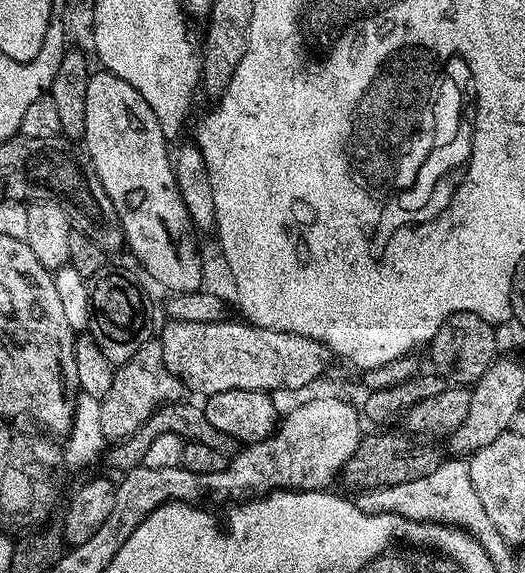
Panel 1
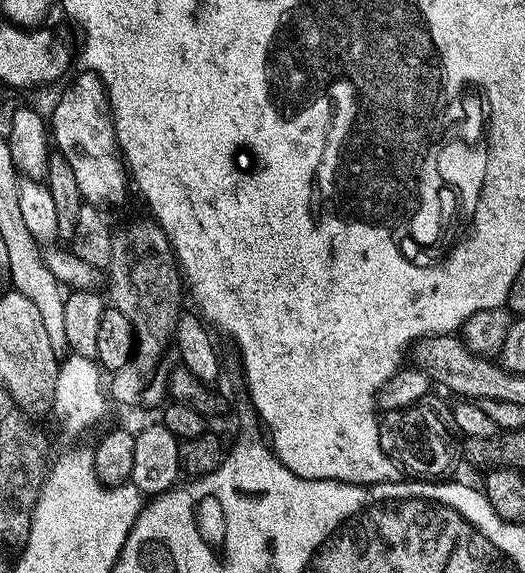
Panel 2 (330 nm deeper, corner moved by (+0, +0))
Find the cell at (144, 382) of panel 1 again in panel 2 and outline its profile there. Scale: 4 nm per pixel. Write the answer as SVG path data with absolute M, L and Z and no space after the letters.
M147 219L128 220L112 228L112 260L106 269L107 295L111 307L126 314L134 337L132 357L126 366L122 366L122 370L110 376L111 399L128 408L148 408L156 403L159 405L165 399L168 378L178 364L176 327L182 315L182 273L172 243L162 226L155 219Z

